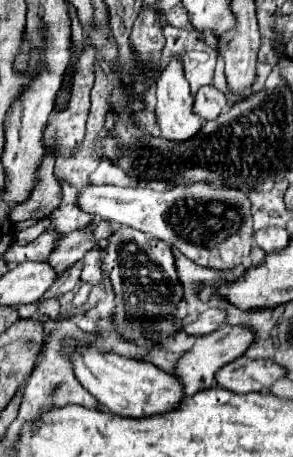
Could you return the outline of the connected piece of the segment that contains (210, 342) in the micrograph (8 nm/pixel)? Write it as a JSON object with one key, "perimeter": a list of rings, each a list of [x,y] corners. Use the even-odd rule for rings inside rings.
{"perimeter":[[[225,324],[221,326],[217,332],[211,332],[207,336],[201,336],[195,346],[177,362],[177,372],[175,376],[179,376],[179,380],[183,382],[185,386],[185,396],[193,396],[201,390],[207,390],[211,386],[217,386],[217,380],[215,380],[215,374],[221,366],[225,366],[227,362],[239,358],[245,354],[245,350],[255,342],[255,330],[245,326],[245,324],[239,324],[239,326],[231,326],[231,324]]]}

